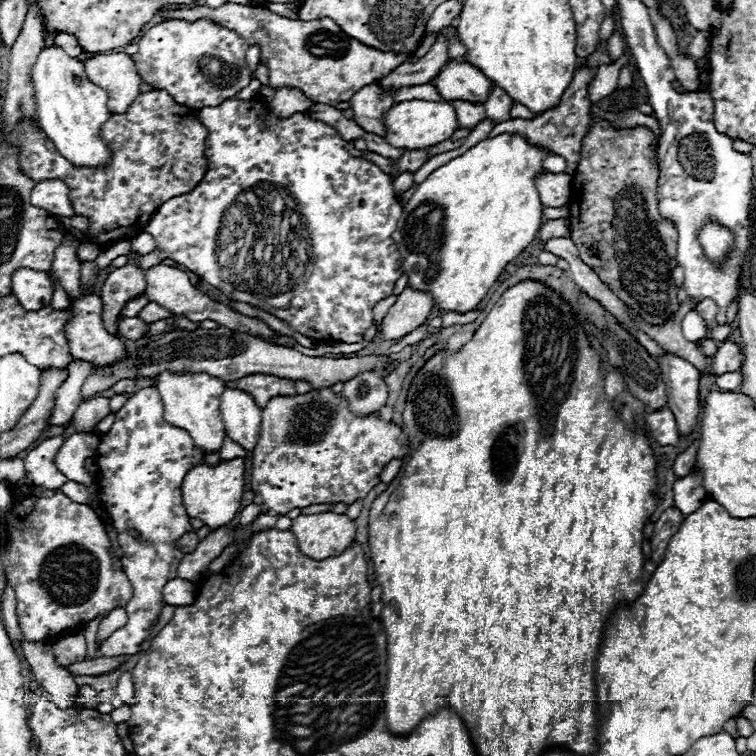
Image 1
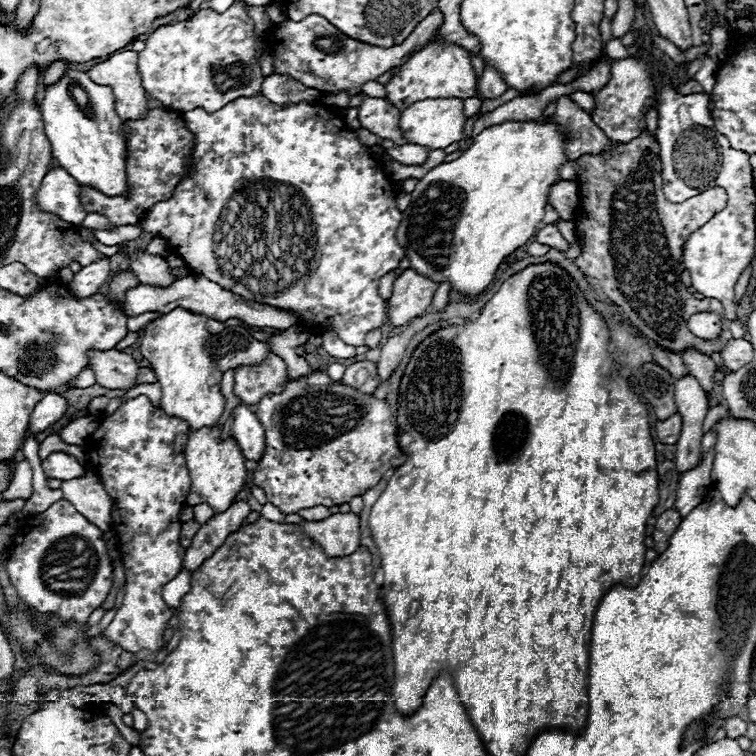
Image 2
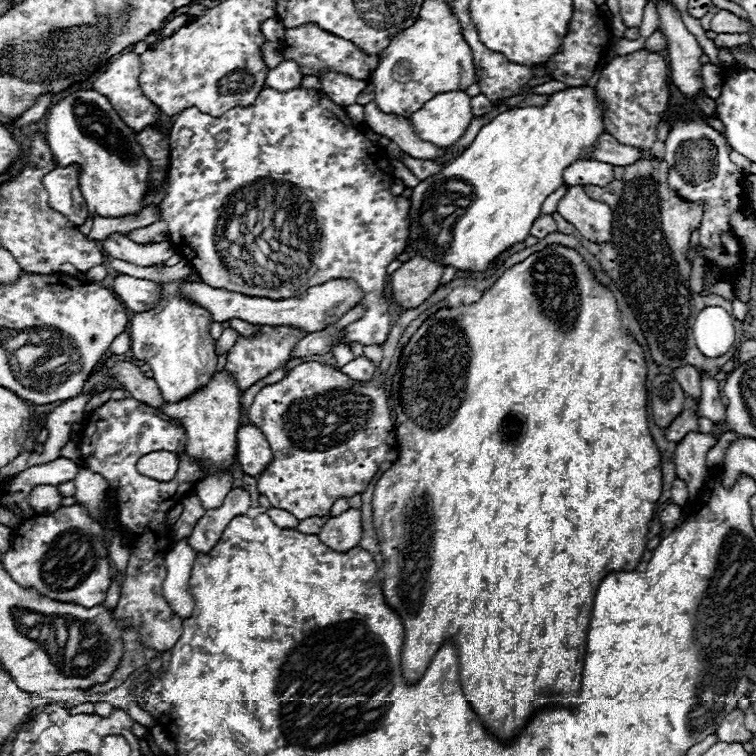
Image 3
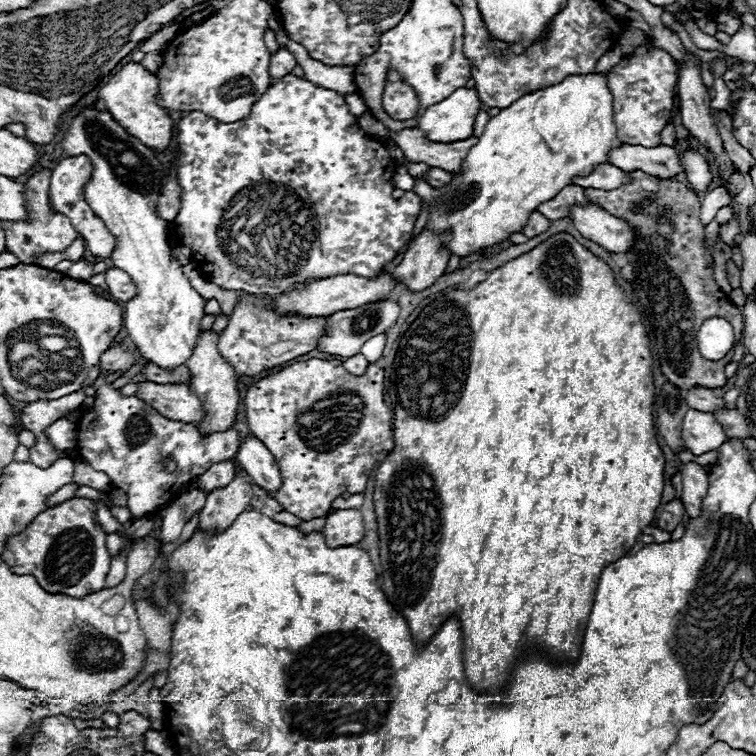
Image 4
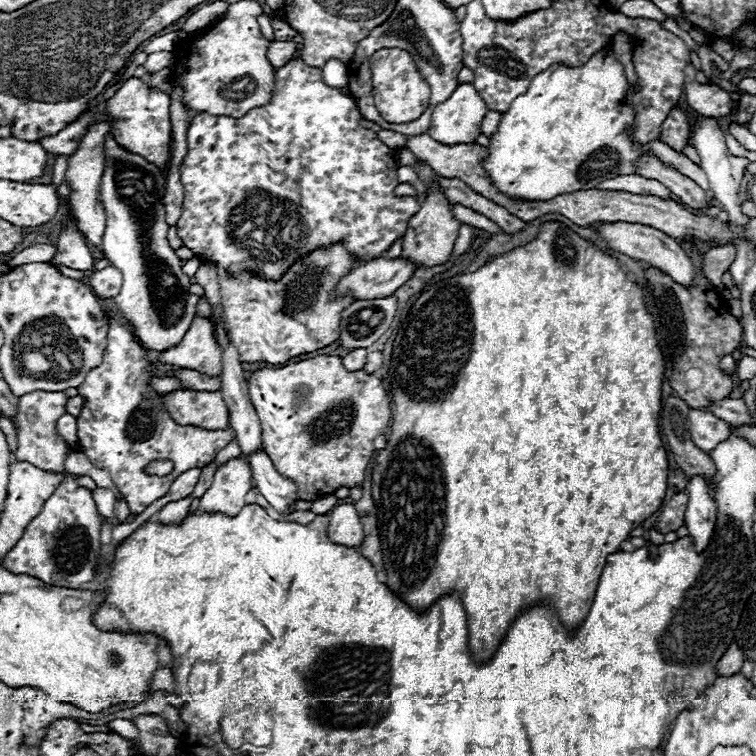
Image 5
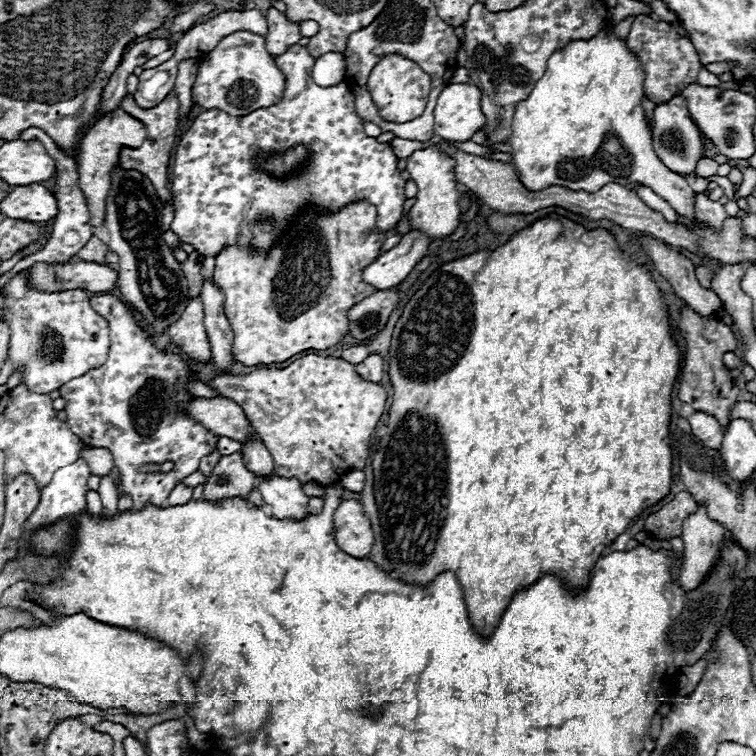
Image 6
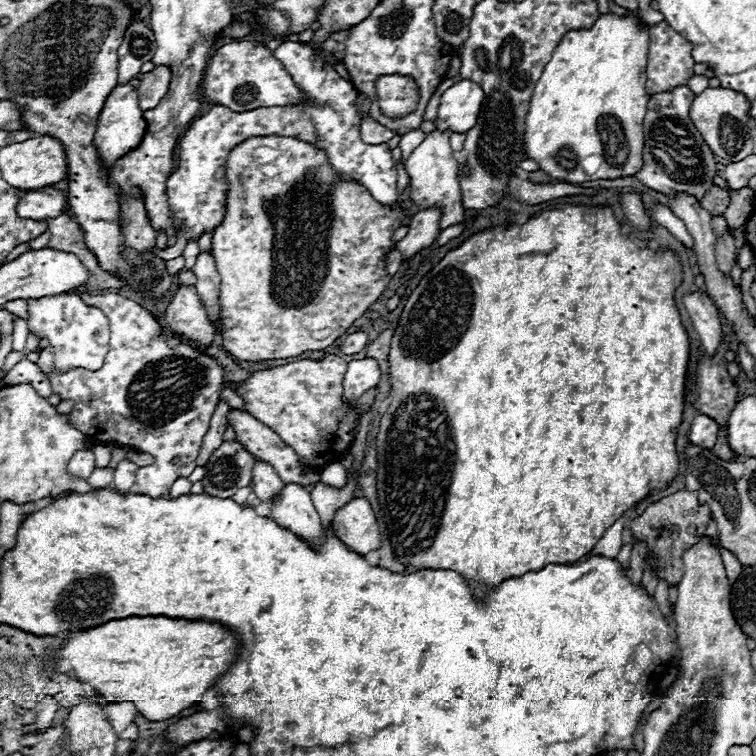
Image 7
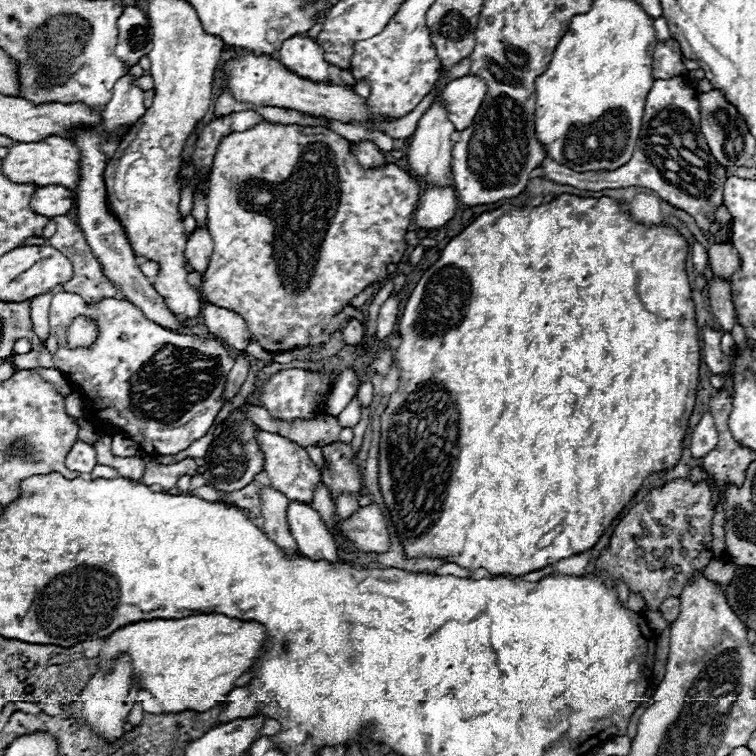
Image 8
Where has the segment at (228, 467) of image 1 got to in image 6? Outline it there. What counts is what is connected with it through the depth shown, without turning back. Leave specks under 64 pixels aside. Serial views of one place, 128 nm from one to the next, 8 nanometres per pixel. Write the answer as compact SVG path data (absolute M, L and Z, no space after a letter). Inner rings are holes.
M200 296L190 298L182 316L168 328L172 342L194 362L208 362L210 360L210 342L204 328L204 312Z

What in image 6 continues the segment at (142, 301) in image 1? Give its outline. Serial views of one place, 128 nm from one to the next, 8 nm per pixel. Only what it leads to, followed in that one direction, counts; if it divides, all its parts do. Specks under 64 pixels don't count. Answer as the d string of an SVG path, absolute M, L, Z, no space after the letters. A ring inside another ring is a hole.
M420 230L406 232L392 250L380 254L364 270L364 280L368 284L374 284L376 290L392 290L426 256L428 246L430 246L430 236L426 236L424 232ZM72 260L68 264L34 262L28 268L28 286L40 292L82 288L88 292L108 292L116 284L116 272L102 264Z

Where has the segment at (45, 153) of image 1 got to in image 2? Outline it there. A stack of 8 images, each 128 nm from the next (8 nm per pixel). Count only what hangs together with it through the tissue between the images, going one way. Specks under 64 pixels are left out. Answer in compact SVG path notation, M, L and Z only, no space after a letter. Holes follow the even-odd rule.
M148 110L144 120L126 120L124 122L124 136L130 140L136 134L136 146L128 146L128 156L126 156L126 172L128 172L128 182L132 184L132 196L122 198L122 196L102 196L94 188L82 186L80 192L80 202L86 208L86 212L100 212L108 216L114 226L128 226L128 224L138 224L146 212L162 200L168 200L174 194L176 184L180 178L186 174L186 162L190 156L192 148L192 136L186 132L184 120L180 112L174 110Z

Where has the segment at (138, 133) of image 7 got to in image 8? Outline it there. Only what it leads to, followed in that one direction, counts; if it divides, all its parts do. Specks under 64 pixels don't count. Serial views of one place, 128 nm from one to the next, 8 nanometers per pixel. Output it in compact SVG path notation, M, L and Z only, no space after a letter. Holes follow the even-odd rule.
M132 74L122 76L112 90L112 100L100 112L100 116L104 118L102 132L112 132L120 124L132 126L146 112L144 92L138 88L138 78L134 78Z

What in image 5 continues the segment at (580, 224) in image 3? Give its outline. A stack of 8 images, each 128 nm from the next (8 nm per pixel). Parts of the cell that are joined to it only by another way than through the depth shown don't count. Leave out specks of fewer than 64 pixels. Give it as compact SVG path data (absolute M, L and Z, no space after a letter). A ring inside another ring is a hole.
M614 222L614 224L594 224L600 230L600 236L610 244L612 250L622 252L630 258L638 258L638 260L646 260L650 266L662 270L664 274L668 274L674 282L678 282L684 288L692 288L694 286L694 264L688 258L688 254L680 248L680 244L666 236L664 232L644 226L644 224L626 224L626 222Z

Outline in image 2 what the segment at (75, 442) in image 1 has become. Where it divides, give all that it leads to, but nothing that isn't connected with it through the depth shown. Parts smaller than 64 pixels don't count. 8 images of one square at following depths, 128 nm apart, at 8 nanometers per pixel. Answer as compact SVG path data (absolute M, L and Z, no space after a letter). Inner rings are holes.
M52 452L46 460L42 460L42 470L46 478L60 478L60 480L72 480L84 474L80 462L64 452Z

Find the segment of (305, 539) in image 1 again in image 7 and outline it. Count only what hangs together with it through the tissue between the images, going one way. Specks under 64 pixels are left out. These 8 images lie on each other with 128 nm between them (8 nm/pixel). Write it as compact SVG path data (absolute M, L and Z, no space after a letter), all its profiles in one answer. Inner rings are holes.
M354 498L336 512L334 534L350 550L364 556L382 546L380 528L366 498Z

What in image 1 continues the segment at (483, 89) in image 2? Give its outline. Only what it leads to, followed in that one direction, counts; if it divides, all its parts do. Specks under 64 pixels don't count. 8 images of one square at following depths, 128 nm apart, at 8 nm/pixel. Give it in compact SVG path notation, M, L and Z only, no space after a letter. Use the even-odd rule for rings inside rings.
M492 84L490 88L490 94L488 94L488 100L486 100L486 116L496 120L496 122L502 122L502 120L508 120L508 110L512 106L512 98L498 86Z

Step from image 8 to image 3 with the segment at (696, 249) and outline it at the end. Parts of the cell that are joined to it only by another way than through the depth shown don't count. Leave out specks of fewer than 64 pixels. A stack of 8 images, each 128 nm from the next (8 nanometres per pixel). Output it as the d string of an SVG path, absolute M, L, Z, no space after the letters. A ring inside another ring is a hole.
M578 160L570 164L564 172L564 182L568 186L606 186L614 178L614 168L612 164L598 162L598 160Z

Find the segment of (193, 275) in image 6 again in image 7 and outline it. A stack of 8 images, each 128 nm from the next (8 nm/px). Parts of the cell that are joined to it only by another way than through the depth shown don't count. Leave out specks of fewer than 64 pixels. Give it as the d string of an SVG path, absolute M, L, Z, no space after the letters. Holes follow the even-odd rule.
M188 240L188 242L186 242L186 248L184 248L184 252L182 252L182 256L184 256L184 260L186 260L186 266L192 266L192 264L196 262L198 252L200 252L198 244L196 244L194 240Z

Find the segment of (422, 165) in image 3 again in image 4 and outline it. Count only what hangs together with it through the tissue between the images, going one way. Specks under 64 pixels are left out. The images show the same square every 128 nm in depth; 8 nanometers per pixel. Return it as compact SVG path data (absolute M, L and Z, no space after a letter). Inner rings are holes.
M432 168L432 170L428 172L428 182L430 182L434 188L442 188L442 186L450 184L450 180L452 180L452 174L450 174L450 172L444 172L444 170L440 170L440 168Z

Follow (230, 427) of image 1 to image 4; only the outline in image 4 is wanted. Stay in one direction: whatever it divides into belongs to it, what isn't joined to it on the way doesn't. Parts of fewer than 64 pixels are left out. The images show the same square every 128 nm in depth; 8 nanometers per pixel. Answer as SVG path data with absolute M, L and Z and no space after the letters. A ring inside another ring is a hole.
M250 436L240 444L236 462L252 478L252 482L264 488L268 494L274 494L280 490L282 476L280 476L278 464L270 454L270 450L258 438Z

